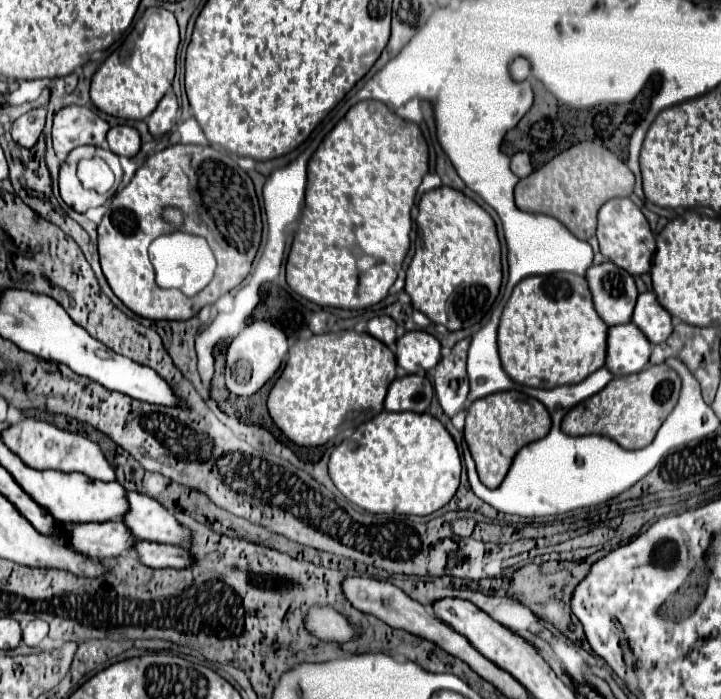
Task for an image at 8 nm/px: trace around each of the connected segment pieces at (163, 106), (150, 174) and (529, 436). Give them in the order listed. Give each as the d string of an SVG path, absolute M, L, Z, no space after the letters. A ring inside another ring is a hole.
M168 90L164 94L164 98L158 102L156 110L148 116L148 128L150 128L150 134L164 134L164 132L172 132L174 124L176 124L176 118L178 118L178 100L174 96L172 90Z
M174 144L170 146L170 152L154 152L146 158L146 162L136 170L134 178L128 186L124 186L110 204L110 212L104 214L100 226L98 226L98 254L100 254L100 266L102 272L112 288L112 292L124 302L126 308L130 308L134 314L150 320L188 320L190 316L196 316L196 312L206 306L214 304L222 294L236 288L250 272L252 260L256 256L258 244L262 236L262 222L260 222L260 206L254 192L254 184L250 176L232 160L226 152L212 148L212 146L196 146L196 144ZM166 204L180 206L186 216L198 214L200 220L210 228L210 244L214 244L212 252L218 260L218 268L214 274L214 280L196 296L188 298L178 290L162 290L154 282L154 270L148 260L148 246L152 240L156 240L160 234L170 232L170 226L162 222L160 212Z
M496 392L486 398L478 398L466 410L464 440L476 462L480 482L488 488L498 488L512 464L514 454L548 434L550 414L536 398L520 398L516 392Z

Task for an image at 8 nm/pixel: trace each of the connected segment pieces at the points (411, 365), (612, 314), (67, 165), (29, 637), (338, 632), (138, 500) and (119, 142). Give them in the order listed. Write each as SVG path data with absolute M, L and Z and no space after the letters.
M412 330L396 340L396 362L406 370L406 374L416 374L418 370L430 370L440 360L440 342L424 332Z
M592 264L586 270L586 282L598 316L608 326L626 324L632 318L636 304L634 278L616 264Z
M74 148L66 162L60 166L60 178L58 178L58 184L60 184L60 196L62 200L74 208L76 212L86 212L88 208L94 208L94 206L102 206L108 196L102 196L94 190L84 190L84 186L80 186L78 178L76 178L76 164L78 160L82 158L82 148Z
M34 620L22 630L22 640L28 646L36 646L42 638L46 638L46 634L48 634L48 624L44 620Z
M330 606L310 608L306 626L320 640L328 640L328 642L344 642L354 636L354 630L350 628L348 620L342 614L338 616L338 612Z
M128 492L128 502L130 512L124 516L124 524L138 540L190 546L190 528L182 526L158 500L140 492Z
M120 124L120 126L110 128L106 140L108 140L110 150L118 156L132 158L140 150L140 134L136 128L132 128L128 124Z

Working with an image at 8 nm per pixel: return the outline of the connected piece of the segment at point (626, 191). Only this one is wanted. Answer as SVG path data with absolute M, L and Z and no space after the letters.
M578 142L560 152L542 168L516 184L514 200L524 212L548 214L560 220L578 240L588 240L596 230L596 214L600 206L612 198L630 196L634 190L634 174L608 148L594 142Z

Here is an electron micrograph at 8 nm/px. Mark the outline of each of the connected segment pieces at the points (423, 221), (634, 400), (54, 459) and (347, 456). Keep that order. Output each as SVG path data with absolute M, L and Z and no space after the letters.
M448 186L426 192L420 198L418 208L420 210L415 222L420 229L422 244L420 247L415 247L414 258L406 270L406 292L412 298L412 306L422 314L426 314L434 324L444 324L448 326L448 330L468 328L480 322L482 316L488 312L488 308L494 304L502 282L500 242L496 236L494 220L472 198Z
M666 364L648 366L638 374L612 378L598 392L598 396L594 394L588 400L570 408L562 420L562 432L570 436L600 434L612 438L626 450L638 450L654 440L662 422L674 410L678 394L680 394L680 378L670 366Z
M26 418L20 424L12 424L8 430L2 434L4 444L16 452L24 464L28 464L34 470L60 470L60 472L82 472L90 480L100 480L100 482L114 482L116 472L112 464L106 460L102 448L92 442L86 436L72 434L66 430L60 430L48 422L36 420L36 418Z
M380 412L372 420L360 424L348 442L336 446L328 462L330 478L334 486L356 506L382 514L382 512L398 512L398 514L416 514L428 516L440 510L450 498L456 494L460 484L460 454L448 430L442 422L430 414L414 414L414 412Z

